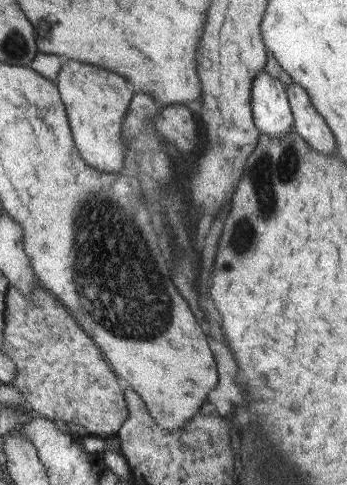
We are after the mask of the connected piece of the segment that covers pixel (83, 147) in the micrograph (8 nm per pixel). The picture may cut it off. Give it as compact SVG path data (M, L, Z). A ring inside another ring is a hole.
M64 59L56 79L60 101L64 105L74 146L80 158L102 173L116 173L124 158L121 139L122 121L131 97L135 94L129 83L115 72L92 63Z

